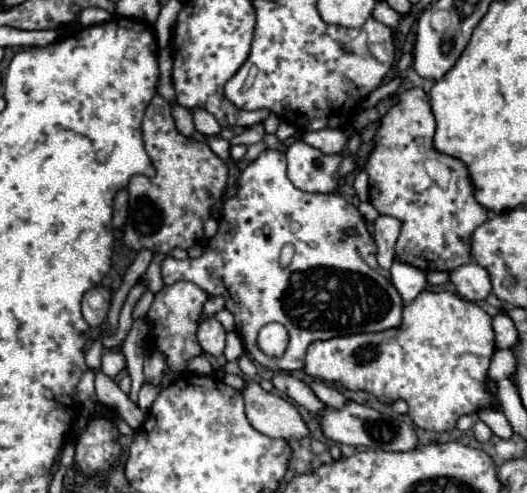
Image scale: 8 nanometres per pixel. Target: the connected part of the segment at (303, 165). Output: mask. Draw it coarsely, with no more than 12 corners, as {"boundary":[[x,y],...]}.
{"boundary":[[301,139],[287,147],[287,175],[311,193],[335,189],[353,157],[325,155]]}

